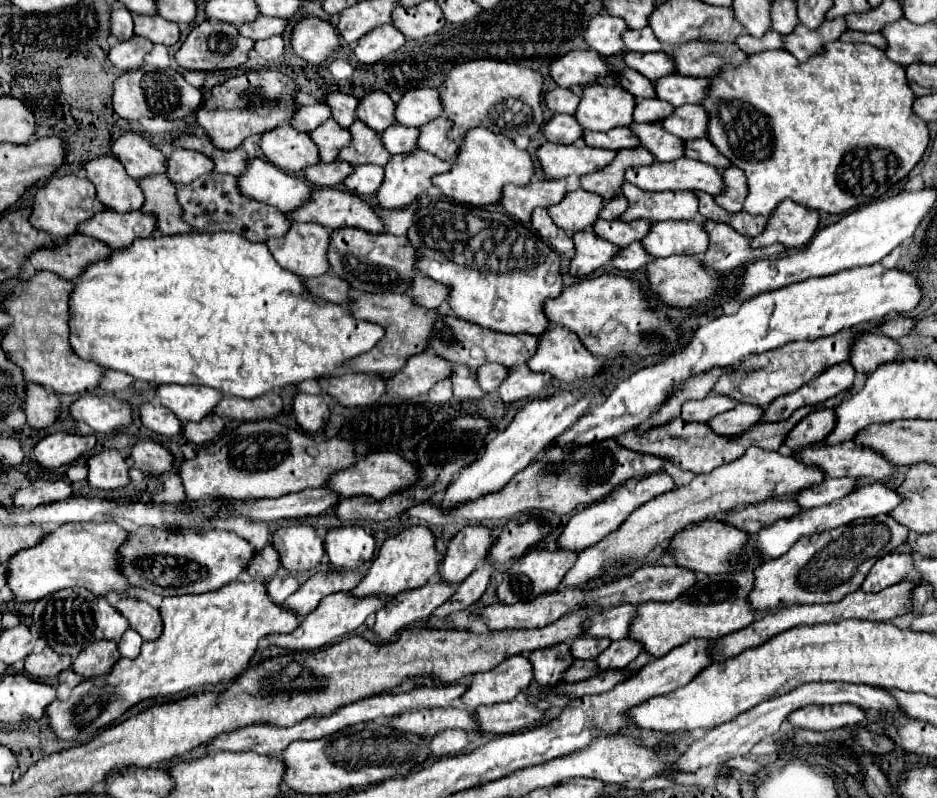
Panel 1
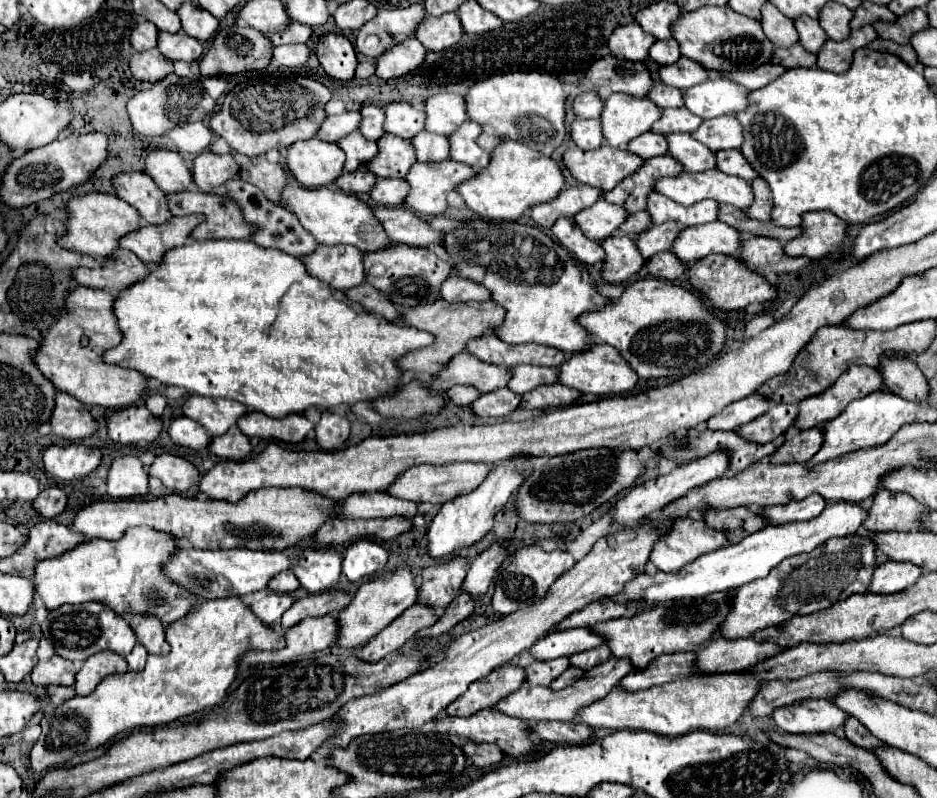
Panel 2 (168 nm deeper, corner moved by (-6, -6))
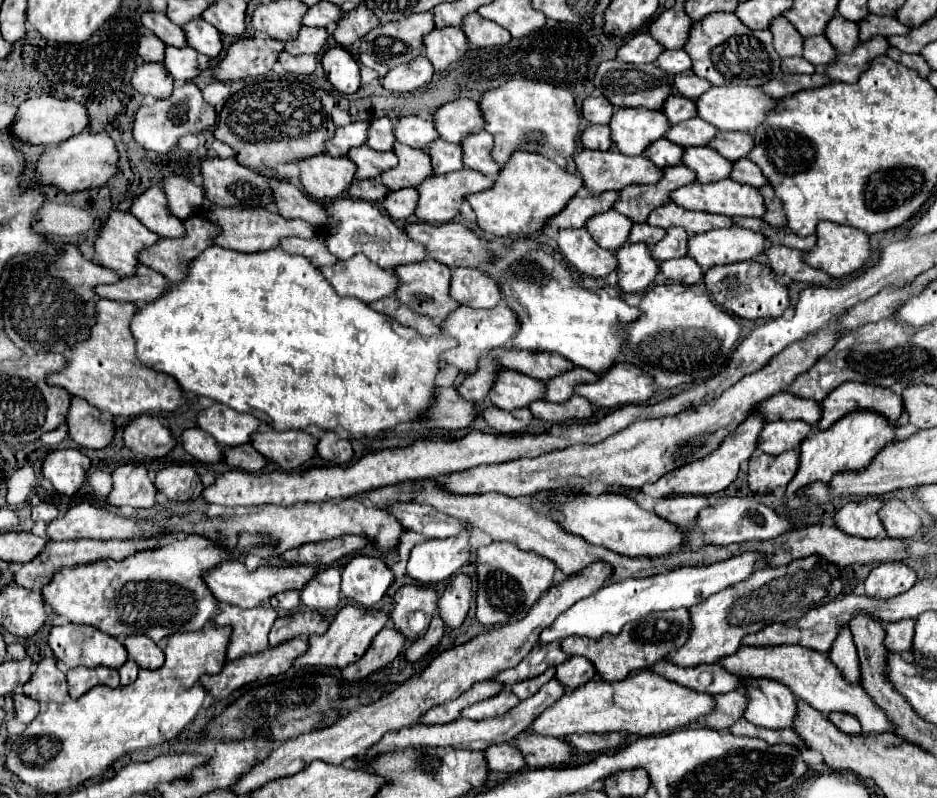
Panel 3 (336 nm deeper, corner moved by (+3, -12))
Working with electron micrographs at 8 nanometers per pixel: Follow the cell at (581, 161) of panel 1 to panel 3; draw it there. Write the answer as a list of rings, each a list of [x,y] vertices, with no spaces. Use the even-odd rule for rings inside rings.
[[[582,150],[580,154],[574,156],[574,160],[578,166],[578,172],[584,178],[584,186],[592,188],[594,194],[602,194],[608,190],[620,192],[622,188],[626,188],[630,184],[656,184],[656,180],[660,180],[660,176],[662,176],[662,170],[656,168],[652,164],[652,160],[642,154],[640,156],[624,156],[622,152],[616,152],[616,150],[606,150],[606,152]]]

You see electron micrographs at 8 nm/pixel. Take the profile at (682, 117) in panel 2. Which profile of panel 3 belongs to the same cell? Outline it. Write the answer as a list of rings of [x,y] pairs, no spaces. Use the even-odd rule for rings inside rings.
[[[692,118],[692,120],[672,126],[666,138],[678,146],[708,146],[708,142],[716,134],[718,134],[718,128],[712,128],[712,124],[700,118]]]

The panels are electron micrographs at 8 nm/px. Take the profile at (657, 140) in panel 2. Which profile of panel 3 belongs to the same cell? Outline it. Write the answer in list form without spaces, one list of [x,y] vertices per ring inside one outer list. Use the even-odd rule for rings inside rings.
[[[656,140],[648,146],[648,150],[644,152],[644,156],[648,156],[658,168],[668,168],[668,166],[676,166],[682,162],[684,156],[684,148],[680,148],[678,144],[672,144],[670,140]]]

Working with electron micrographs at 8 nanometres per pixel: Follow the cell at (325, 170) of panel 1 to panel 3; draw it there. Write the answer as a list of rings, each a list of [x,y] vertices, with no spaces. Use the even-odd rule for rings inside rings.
[[[378,178],[374,180],[354,180],[352,186],[348,188],[348,196],[358,198],[358,200],[366,200],[366,202],[382,202],[386,196],[390,194],[390,188],[384,186],[382,182],[378,182]]]

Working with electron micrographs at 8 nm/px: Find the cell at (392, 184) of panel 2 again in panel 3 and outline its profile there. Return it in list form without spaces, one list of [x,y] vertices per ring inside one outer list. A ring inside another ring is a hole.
[[[402,188],[390,192],[388,198],[384,198],[382,206],[394,220],[406,220],[414,214],[418,204],[418,192],[414,188]]]

